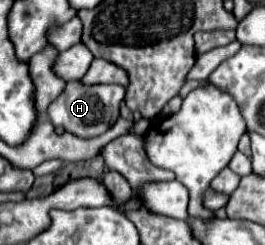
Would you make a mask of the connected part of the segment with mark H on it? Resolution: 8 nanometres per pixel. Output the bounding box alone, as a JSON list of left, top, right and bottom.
[48,79,126,137]

